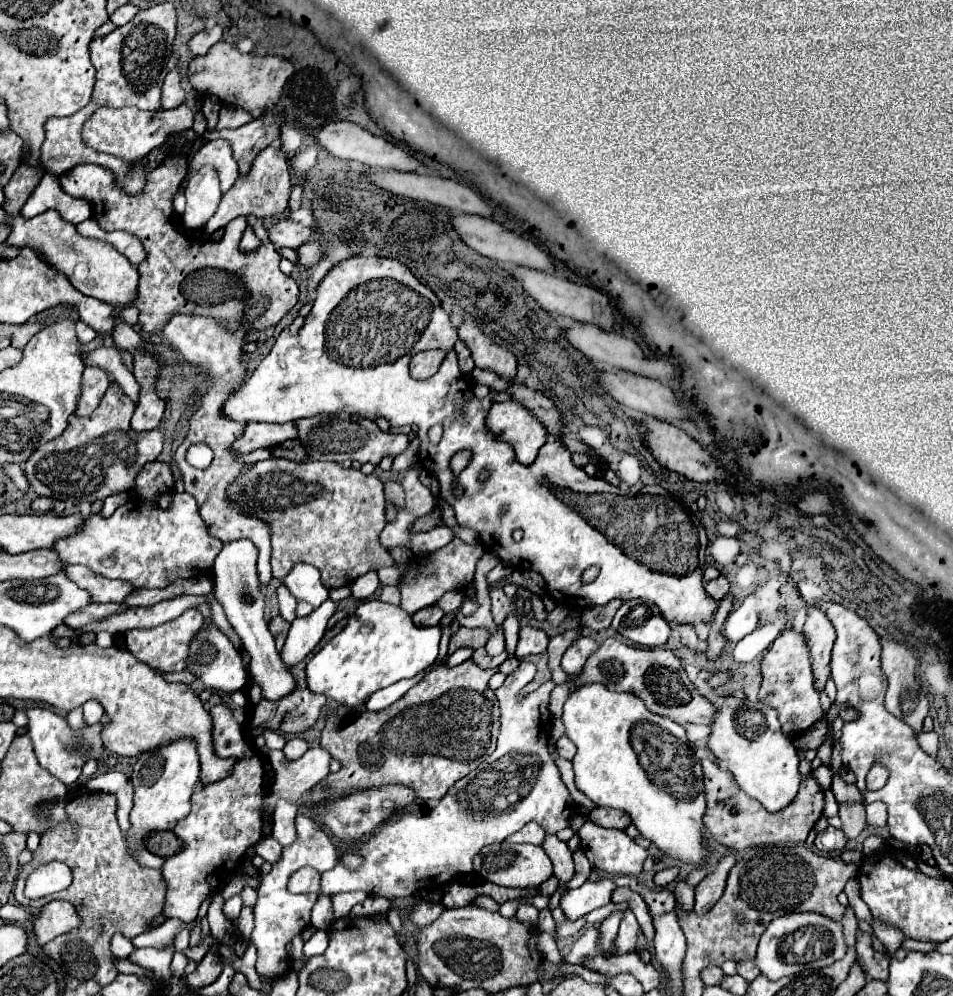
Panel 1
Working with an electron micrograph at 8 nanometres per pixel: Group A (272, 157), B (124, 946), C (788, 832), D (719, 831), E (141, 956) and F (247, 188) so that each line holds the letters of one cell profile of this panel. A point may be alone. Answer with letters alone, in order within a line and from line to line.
A F
B
C D
E

